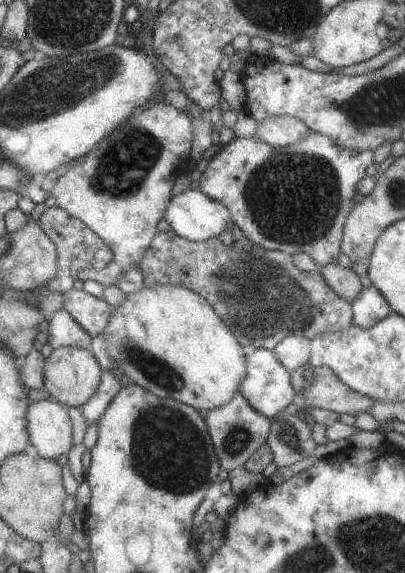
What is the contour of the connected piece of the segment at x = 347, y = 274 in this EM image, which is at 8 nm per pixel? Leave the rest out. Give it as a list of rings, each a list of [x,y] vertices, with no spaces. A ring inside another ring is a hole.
[[[338,263],[321,266],[319,272],[327,285],[345,301],[353,303],[353,299],[361,293],[361,280],[353,272],[353,268],[345,268]]]

